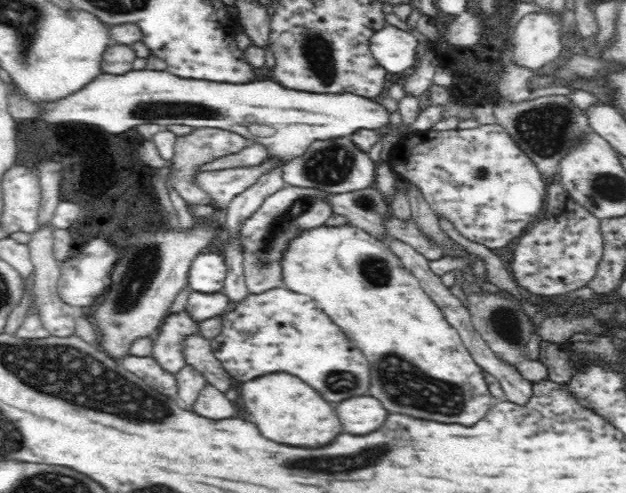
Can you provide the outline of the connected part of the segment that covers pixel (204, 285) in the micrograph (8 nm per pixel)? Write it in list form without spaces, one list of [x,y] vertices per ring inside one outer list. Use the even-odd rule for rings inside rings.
[[[218,253],[198,255],[189,269],[188,281],[194,292],[216,293],[224,287],[226,260]]]

